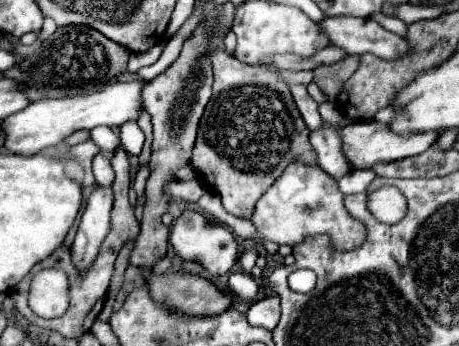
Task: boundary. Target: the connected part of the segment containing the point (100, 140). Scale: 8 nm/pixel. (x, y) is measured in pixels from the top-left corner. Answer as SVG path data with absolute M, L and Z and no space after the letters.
M95 127L95 129L91 129L91 141L93 141L97 147L103 147L105 151L113 153L115 147L119 145L119 135L115 135L111 129Z

